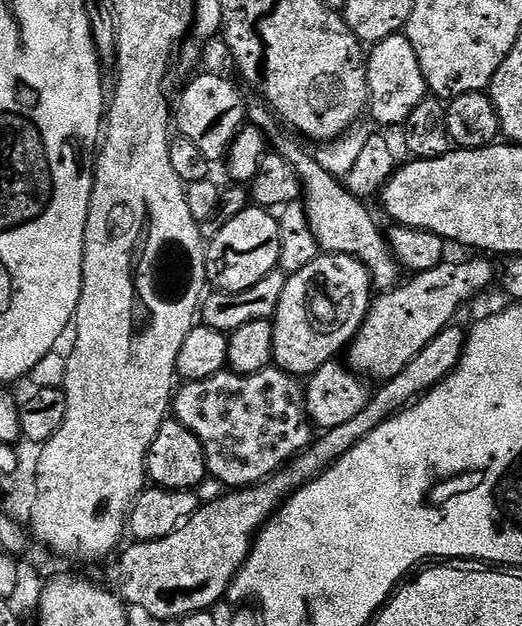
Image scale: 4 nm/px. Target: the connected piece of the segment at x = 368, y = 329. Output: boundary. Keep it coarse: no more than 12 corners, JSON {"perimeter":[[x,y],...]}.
{"perimeter":[[443,261],[371,302],[350,370],[396,377],[493,279]]}

